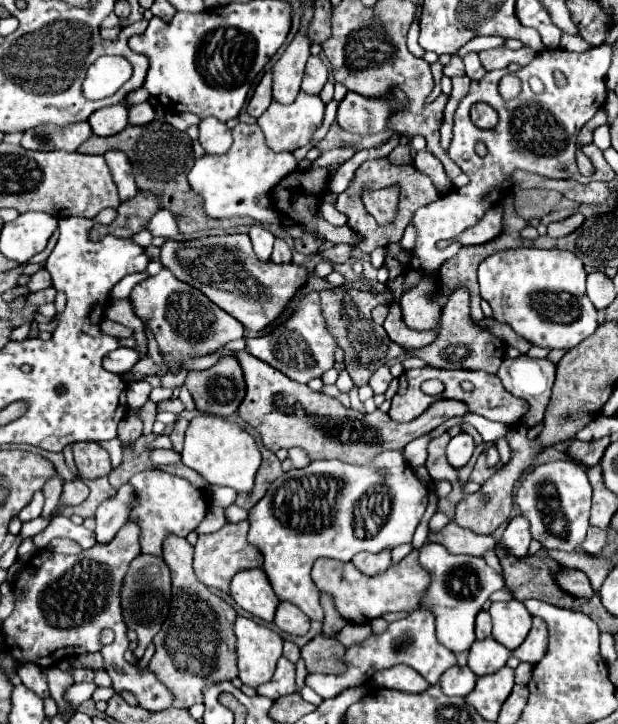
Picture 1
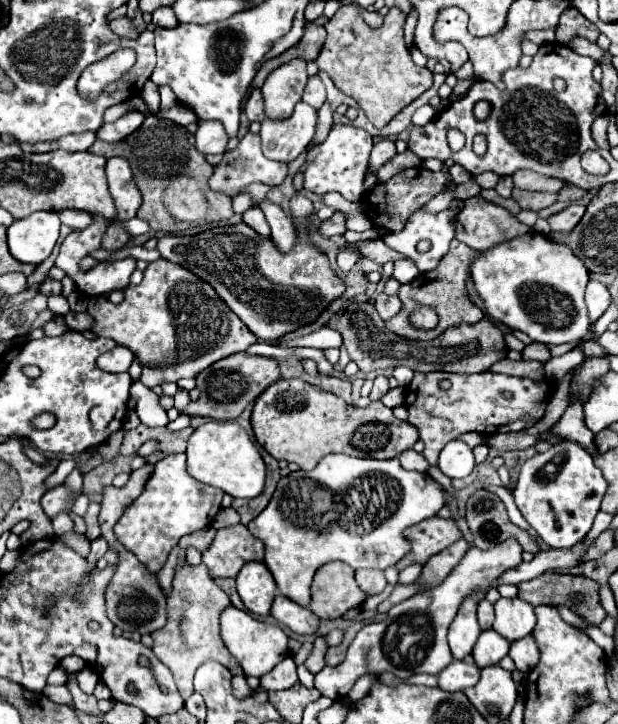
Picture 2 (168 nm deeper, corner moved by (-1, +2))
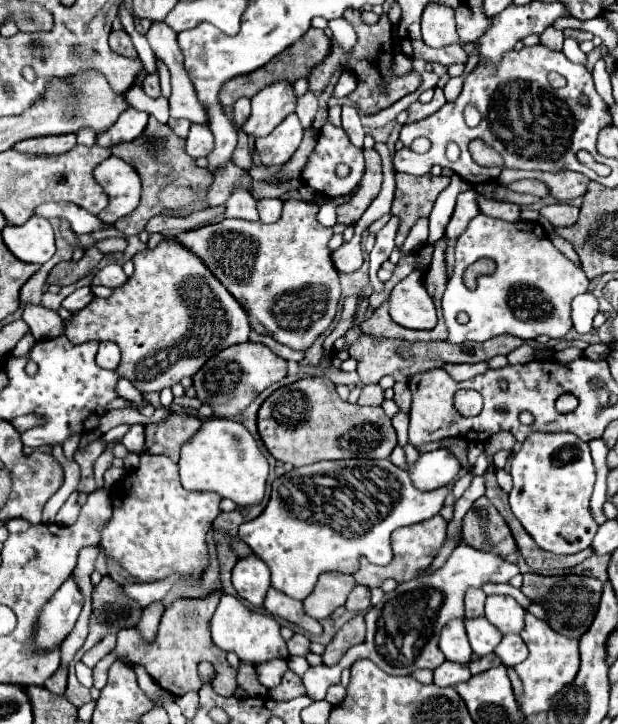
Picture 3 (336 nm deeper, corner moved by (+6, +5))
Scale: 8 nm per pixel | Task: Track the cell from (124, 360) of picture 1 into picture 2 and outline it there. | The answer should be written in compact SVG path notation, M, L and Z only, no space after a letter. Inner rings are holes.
M116 345L114 349L110 349L108 353L100 355L98 357L98 367L106 373L122 373L122 371L128 371L130 365L134 361L134 353L128 349L128 347L120 347Z

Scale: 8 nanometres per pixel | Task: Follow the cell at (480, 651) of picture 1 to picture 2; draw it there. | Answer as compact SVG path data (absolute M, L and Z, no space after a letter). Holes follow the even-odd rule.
M488 629L480 633L472 655L476 665L482 669L488 665L496 665L504 655L508 655L508 649L510 649L510 643L502 635L498 635L494 629Z

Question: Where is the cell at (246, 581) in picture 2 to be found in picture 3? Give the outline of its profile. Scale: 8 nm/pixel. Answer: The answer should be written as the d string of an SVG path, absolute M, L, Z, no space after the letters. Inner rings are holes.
M249 554L247 558L239 558L233 568L233 586L241 598L245 598L253 606L263 606L265 594L269 590L269 568L267 564Z

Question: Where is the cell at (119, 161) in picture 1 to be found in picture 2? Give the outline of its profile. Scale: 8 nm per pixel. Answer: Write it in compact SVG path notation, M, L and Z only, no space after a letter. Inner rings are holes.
M112 157L106 163L106 177L110 195L114 197L116 205L116 219L132 219L142 205L142 195L134 183L134 175L130 171L128 161L124 157Z

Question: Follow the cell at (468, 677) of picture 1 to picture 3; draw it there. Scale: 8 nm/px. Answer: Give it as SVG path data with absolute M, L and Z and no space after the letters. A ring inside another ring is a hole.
M445 660L439 668L435 668L435 684L443 686L443 688L445 686L457 686L469 678L471 678L471 670L467 664Z

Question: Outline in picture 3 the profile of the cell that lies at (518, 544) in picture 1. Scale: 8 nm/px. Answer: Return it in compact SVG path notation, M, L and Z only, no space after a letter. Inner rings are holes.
M459 544L449 560L433 572L431 576L413 578L409 582L399 584L393 592L385 594L391 596L379 606L369 608L365 614L367 634L361 644L351 646L343 658L335 666L313 666L303 674L303 684L307 688L307 696L313 700L323 700L327 688L339 684L341 670L349 668L357 658L373 660L383 672L393 676L409 676L413 670L427 668L435 670L445 662L443 652L439 650L439 634L443 626L451 618L463 618L463 598L469 588L481 588L487 582L509 582L515 574L519 574L517 564L507 562L503 556L495 552L477 550L467 544Z

